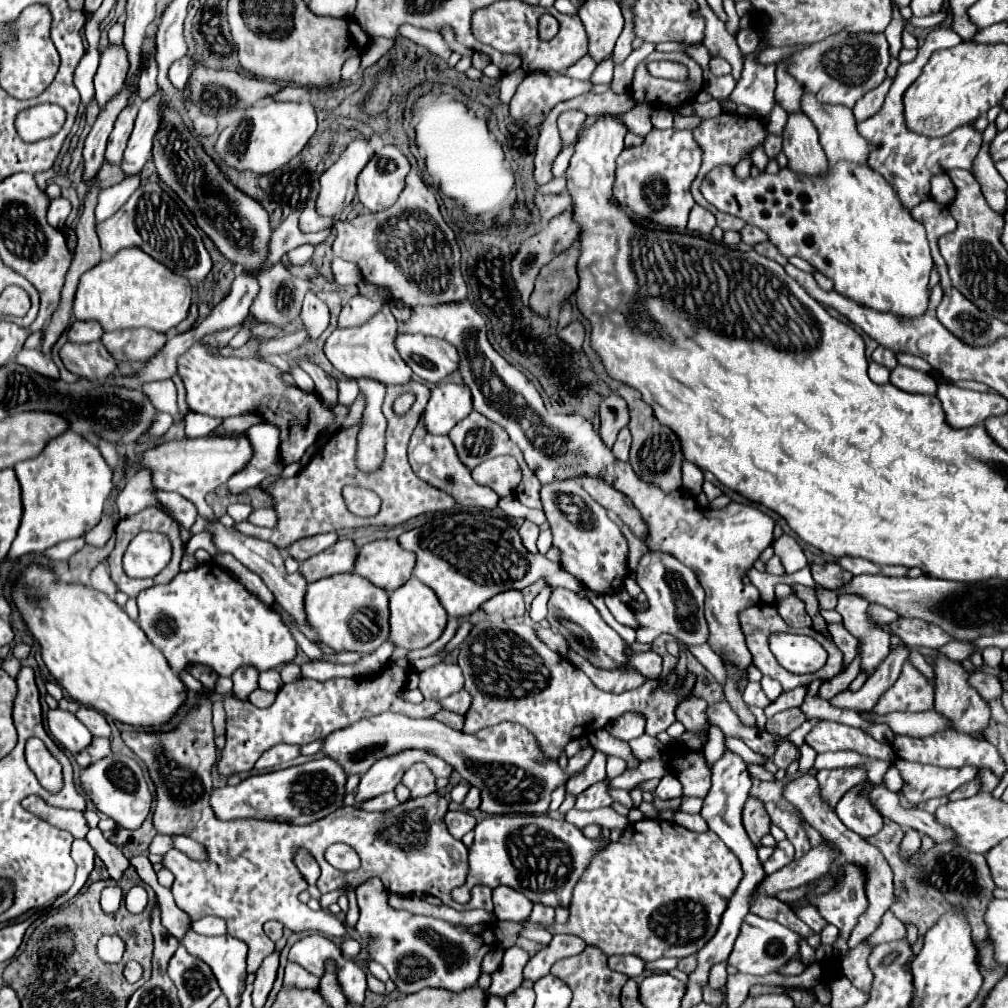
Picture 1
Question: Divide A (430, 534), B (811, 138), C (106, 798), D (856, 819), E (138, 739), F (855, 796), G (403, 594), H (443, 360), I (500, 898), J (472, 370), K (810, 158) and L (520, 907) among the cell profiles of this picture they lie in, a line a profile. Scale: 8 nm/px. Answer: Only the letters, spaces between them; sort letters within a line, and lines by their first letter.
A
B K
C
D F
E
G
H
I L
J

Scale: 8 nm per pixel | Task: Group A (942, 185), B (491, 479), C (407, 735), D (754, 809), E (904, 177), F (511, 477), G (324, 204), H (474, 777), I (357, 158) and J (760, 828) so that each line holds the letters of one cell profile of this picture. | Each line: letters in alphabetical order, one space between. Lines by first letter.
A
B F
C H
D J
E
G I

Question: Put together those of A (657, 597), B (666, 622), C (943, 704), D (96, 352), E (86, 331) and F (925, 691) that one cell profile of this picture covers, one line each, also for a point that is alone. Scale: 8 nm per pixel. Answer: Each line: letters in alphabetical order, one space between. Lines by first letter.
A B
C
D
E
F

